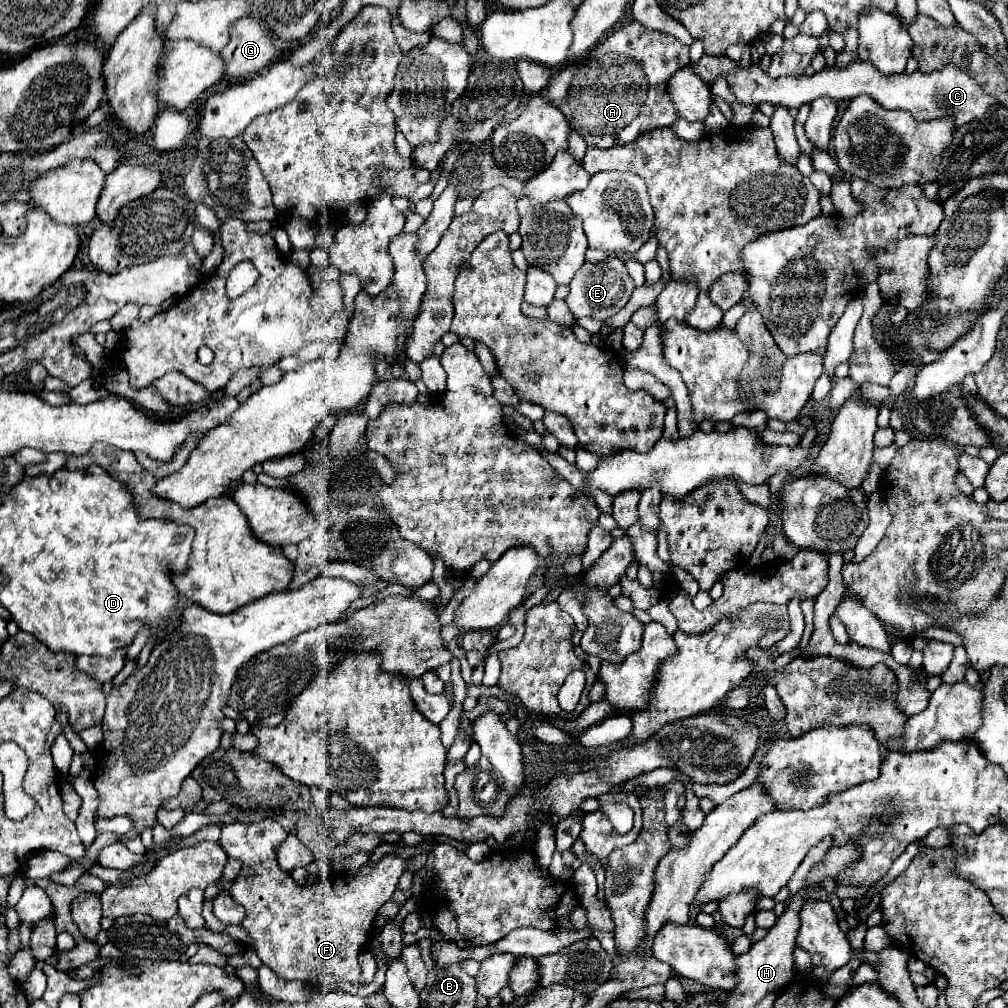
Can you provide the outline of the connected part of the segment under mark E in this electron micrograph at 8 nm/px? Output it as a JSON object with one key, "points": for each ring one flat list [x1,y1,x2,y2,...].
{"points":[[606,257,604,261,584,261,584,265,578,269,578,273,574,275,568,287,570,287,570,293,566,297,566,303,572,309,574,317,594,317,604,321,606,317,612,317,626,305,626,301,632,295,634,281,630,279,620,259]]}

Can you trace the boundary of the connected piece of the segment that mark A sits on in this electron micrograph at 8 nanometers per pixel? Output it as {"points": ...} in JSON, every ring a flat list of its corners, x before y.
{"points":[[634,19,624,27,616,29,614,33,610,33,604,41,600,41,594,49,590,49,584,57,580,57,572,65,554,71,548,89,542,91,542,97,552,101,566,115,572,129,580,133,588,145,608,149,614,145,634,141,646,131,670,127,678,119,678,113,668,93,668,79,686,65,690,65,690,53,682,41,678,41,668,33,646,29,642,23]]}

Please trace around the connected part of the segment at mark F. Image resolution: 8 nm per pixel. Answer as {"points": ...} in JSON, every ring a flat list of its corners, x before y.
{"points":[[272,819,252,823,252,825,232,823,232,825,222,827,220,843,224,851,228,853,228,857,240,859,244,865,242,875,230,887,230,895,246,911,246,917,240,923,240,927,250,937,248,945,258,953,262,963,270,967,284,981,304,981,314,987,326,987,338,981,364,985,360,977,358,953,368,941,368,933,374,923,376,911,380,909,380,905,384,905,392,897,400,875,406,871,406,859,398,855,382,855,380,861,366,863,350,873,332,877,330,881,320,881,314,885,298,885,290,877,290,873,278,867,278,861,276,861,276,847,286,837,288,837,288,829,284,829,278,821,272,821]]}

